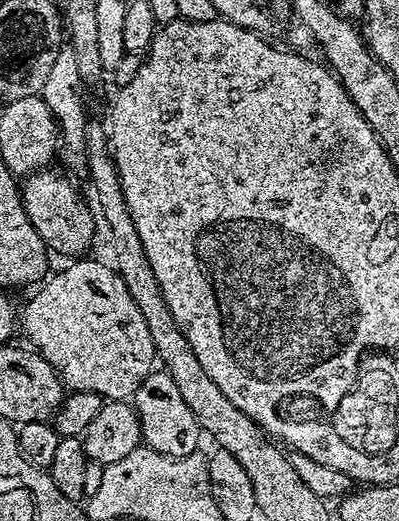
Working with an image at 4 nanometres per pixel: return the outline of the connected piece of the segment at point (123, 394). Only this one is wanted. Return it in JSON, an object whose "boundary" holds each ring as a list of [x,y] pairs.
{"boundary":[[[83,256],[78,260],[71,260],[66,263],[68,266],[64,270],[59,270],[55,275],[52,273],[38,287],[39,290],[24,306],[21,306],[21,334],[32,342],[34,353],[41,355],[49,365],[55,369],[59,381],[63,383],[68,391],[74,392],[91,392],[99,394],[104,400],[131,400],[134,399],[137,388],[146,380],[153,372],[153,367],[156,365],[155,349],[153,348],[153,340],[149,336],[149,328],[145,324],[145,316],[141,316],[141,308],[137,308],[137,304],[133,300],[133,296],[129,296],[129,288],[125,288],[125,280],[121,280],[118,270],[107,266],[103,262],[94,262],[91,256]]]}

